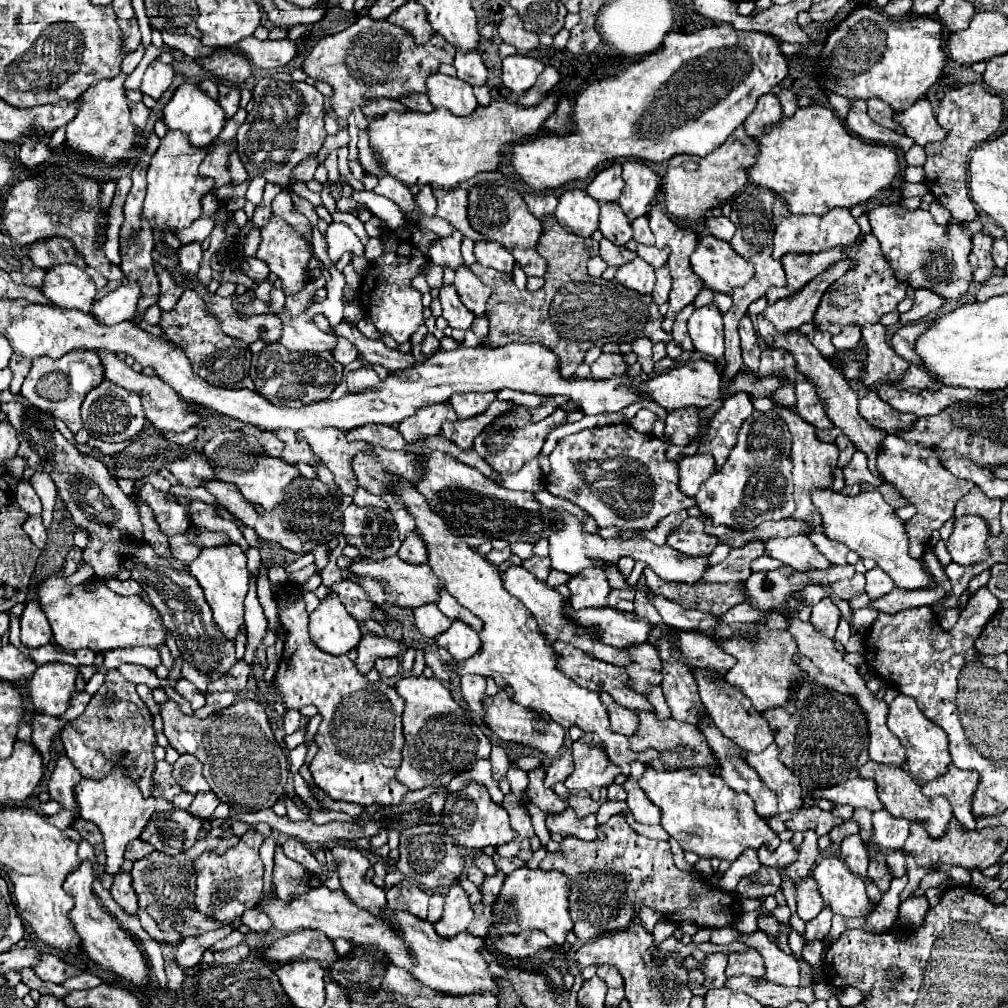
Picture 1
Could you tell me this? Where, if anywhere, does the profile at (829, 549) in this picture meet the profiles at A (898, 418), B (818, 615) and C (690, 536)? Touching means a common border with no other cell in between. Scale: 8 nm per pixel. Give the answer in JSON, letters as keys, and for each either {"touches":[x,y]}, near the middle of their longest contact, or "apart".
{"A":"apart","B":"apart","C":"apart"}

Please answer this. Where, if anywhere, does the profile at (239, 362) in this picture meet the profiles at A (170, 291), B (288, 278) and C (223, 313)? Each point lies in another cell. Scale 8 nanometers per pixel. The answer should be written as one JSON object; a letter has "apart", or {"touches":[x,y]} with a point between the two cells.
{"A":{"touches":[175,303]},"B":"apart","C":{"touches":[222,328]}}

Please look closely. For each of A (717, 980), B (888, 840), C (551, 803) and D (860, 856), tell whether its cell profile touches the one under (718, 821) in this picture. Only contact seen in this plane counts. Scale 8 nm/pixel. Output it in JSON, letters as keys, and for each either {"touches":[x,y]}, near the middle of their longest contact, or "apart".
{"A":"apart","B":"apart","C":"apart","D":"apart"}

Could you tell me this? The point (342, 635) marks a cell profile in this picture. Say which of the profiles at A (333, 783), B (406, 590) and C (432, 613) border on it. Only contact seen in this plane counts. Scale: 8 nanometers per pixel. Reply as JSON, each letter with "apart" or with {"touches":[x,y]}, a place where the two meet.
{"A":{"touches":[316,644]},"B":"apart","C":"apart"}

